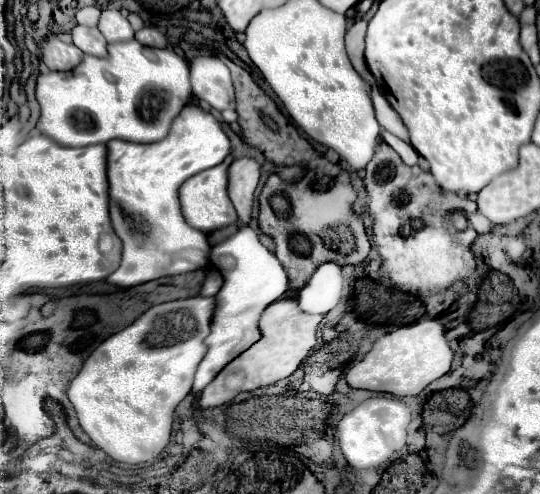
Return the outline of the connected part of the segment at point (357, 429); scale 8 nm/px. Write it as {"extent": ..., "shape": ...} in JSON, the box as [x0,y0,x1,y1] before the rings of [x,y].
{"extent":[335,396,411,470],"shape":[[[373,396],[359,406],[355,406],[351,412],[347,412],[337,422],[335,438],[339,440],[341,452],[347,458],[349,466],[355,470],[377,470],[401,456],[405,456],[407,448],[407,426],[411,422],[411,410],[407,404],[403,404],[399,398],[383,398]]]}

